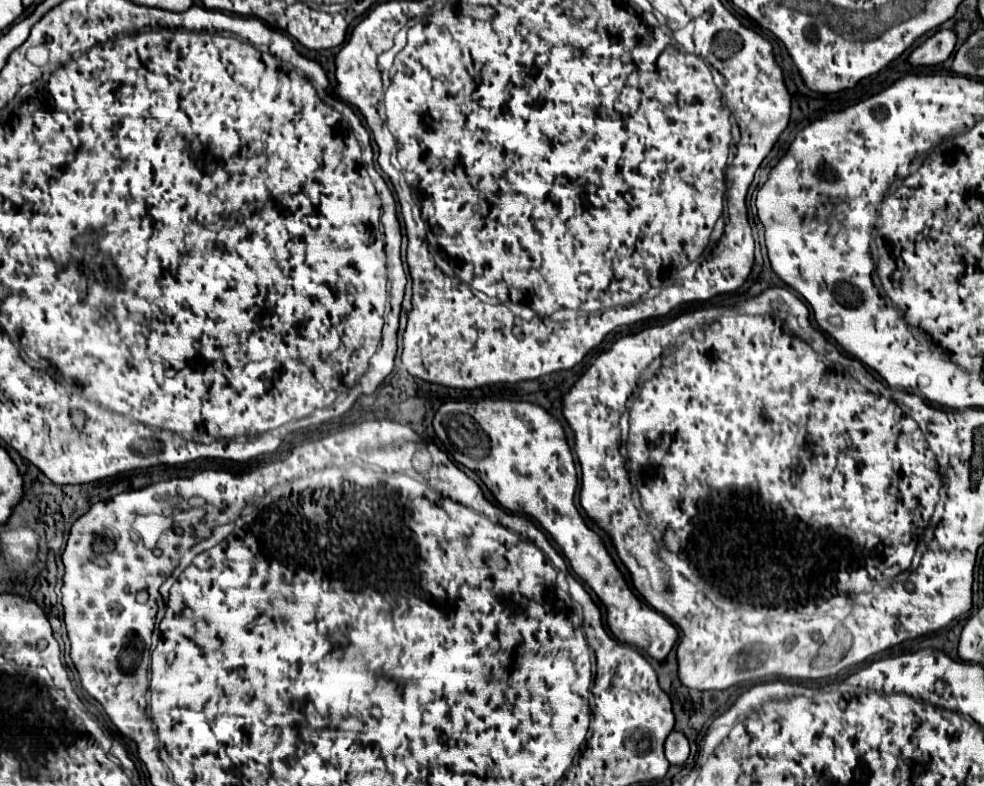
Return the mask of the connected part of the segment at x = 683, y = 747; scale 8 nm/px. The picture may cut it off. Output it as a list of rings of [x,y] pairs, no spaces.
[[[675,730],[667,736],[665,742],[665,756],[671,764],[683,764],[689,758],[689,740],[683,732]]]

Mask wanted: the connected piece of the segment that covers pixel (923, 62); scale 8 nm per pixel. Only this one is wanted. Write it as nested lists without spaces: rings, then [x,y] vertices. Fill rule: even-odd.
[[[943,28],[937,30],[931,38],[927,38],[923,44],[919,44],[909,60],[915,66],[933,66],[933,64],[941,64],[943,60],[947,60],[953,54],[953,48],[957,44],[957,32],[953,28]]]

